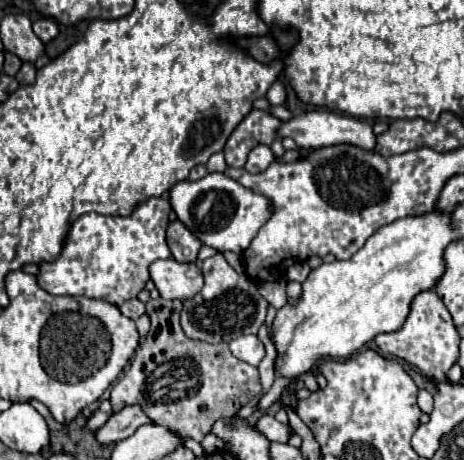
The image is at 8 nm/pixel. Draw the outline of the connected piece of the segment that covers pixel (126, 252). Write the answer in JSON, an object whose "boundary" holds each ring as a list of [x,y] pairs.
{"boundary":[[[159,196],[139,204],[127,218],[101,216],[95,212],[77,218],[57,262],[39,264],[39,286],[53,296],[103,298],[115,306],[121,306],[125,300],[137,298],[137,294],[149,282],[149,264],[159,258],[171,256],[165,240],[169,212],[171,206],[167,196]]]}

